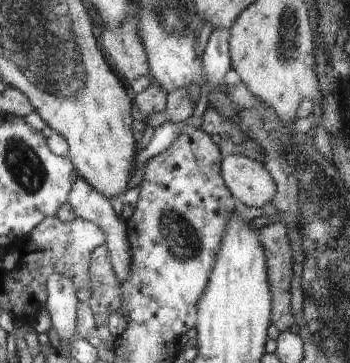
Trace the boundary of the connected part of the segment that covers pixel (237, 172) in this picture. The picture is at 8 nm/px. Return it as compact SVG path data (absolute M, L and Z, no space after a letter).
M225 155L220 171L237 200L250 207L270 208L276 196L276 183L260 161L243 155Z

